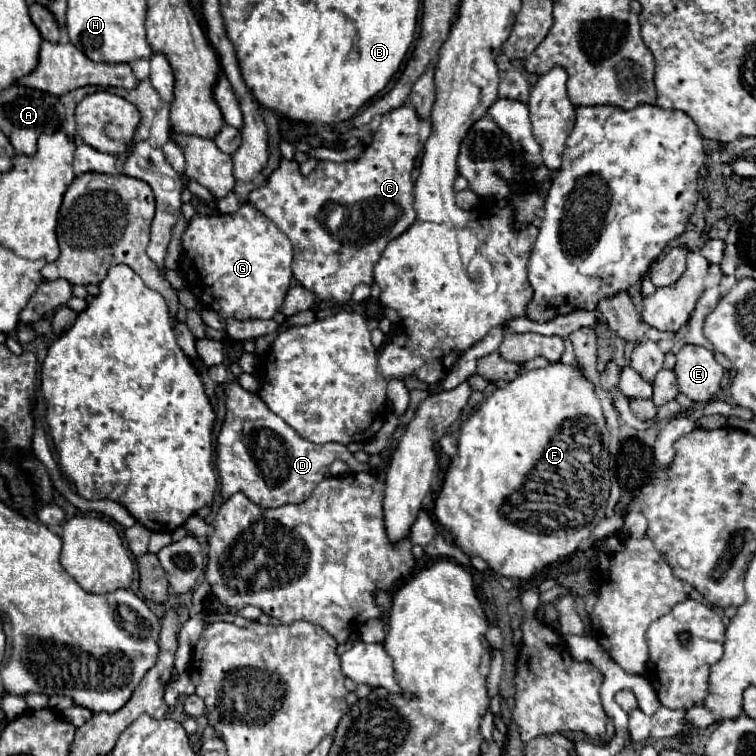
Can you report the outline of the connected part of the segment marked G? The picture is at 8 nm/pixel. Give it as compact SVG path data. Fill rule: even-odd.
M242 204L238 212L226 216L194 216L182 236L182 250L184 252L180 270L184 272L190 288L198 294L200 300L206 302L206 306L214 308L222 318L272 318L290 288L292 244L270 218L266 218L250 204Z

